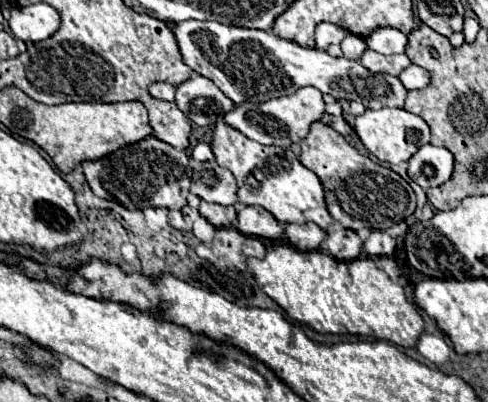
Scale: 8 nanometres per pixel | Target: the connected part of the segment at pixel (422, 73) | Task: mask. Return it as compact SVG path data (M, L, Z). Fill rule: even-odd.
M409 65L407 69L401 71L399 79L405 85L405 89L411 91L411 89L423 89L423 87L427 87L429 81L431 81L431 75L429 75L427 69L423 69L419 65Z

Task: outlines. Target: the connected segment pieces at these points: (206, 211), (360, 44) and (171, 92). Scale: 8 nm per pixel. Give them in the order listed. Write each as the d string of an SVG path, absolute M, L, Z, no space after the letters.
M201 201L199 213L215 227L235 227L235 223L237 223L235 207L223 207L223 205L217 205L217 203Z
M349 35L347 39L341 41L341 51L343 51L343 56L349 60L356 60L363 55L363 51L367 49L365 41L357 35Z
M155 83L151 85L151 95L163 101L173 101L175 99L175 87L169 83Z

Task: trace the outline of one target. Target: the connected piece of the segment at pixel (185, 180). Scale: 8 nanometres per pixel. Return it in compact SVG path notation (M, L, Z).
M149 135L137 143L125 145L97 161L83 161L83 173L97 197L121 203L127 209L167 207L183 209L191 185L189 155Z

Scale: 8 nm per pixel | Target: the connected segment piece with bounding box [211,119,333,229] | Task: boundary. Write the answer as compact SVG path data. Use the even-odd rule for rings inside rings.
M217 121L213 129L211 149L217 163L229 169L237 181L237 201L243 205L259 205L267 209L281 223L317 223L319 227L327 227L333 223L325 203L323 203L323 187L319 187L319 177L313 171L307 171L299 157L289 149L267 147L261 145L237 129L229 127L225 121Z

